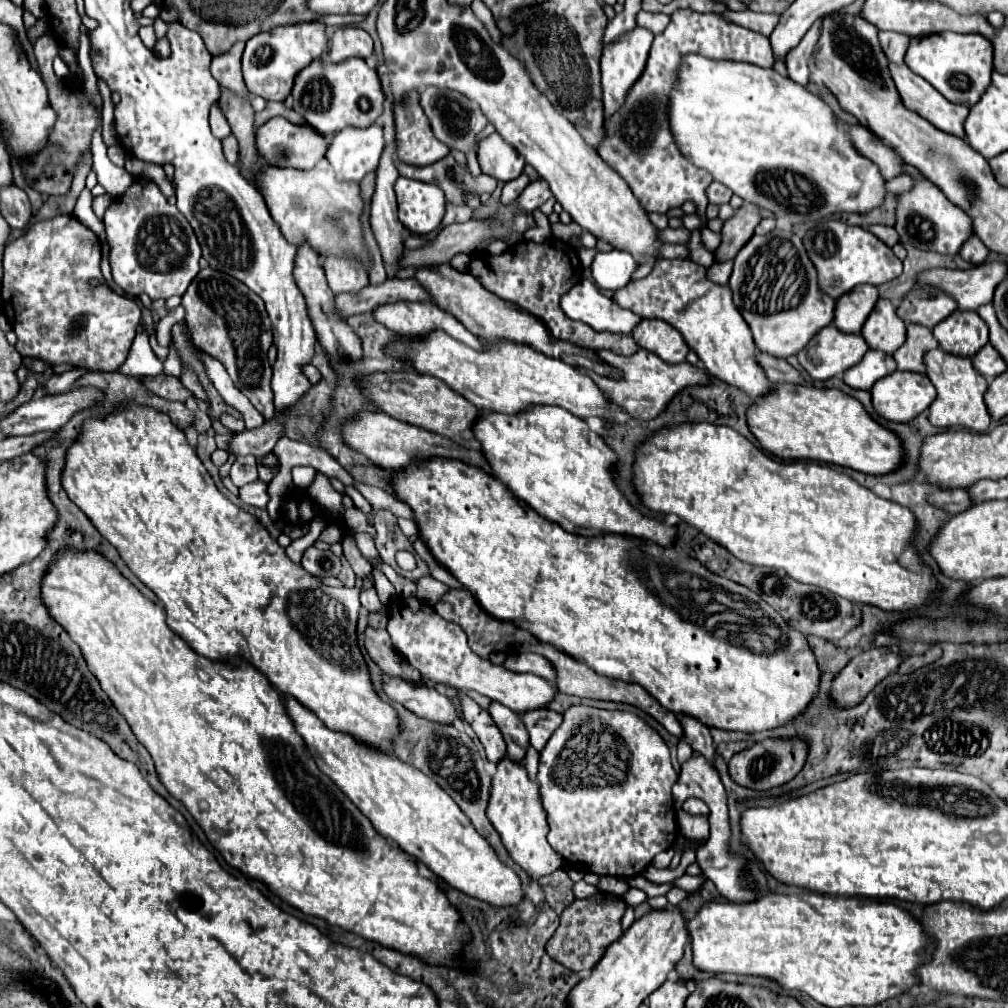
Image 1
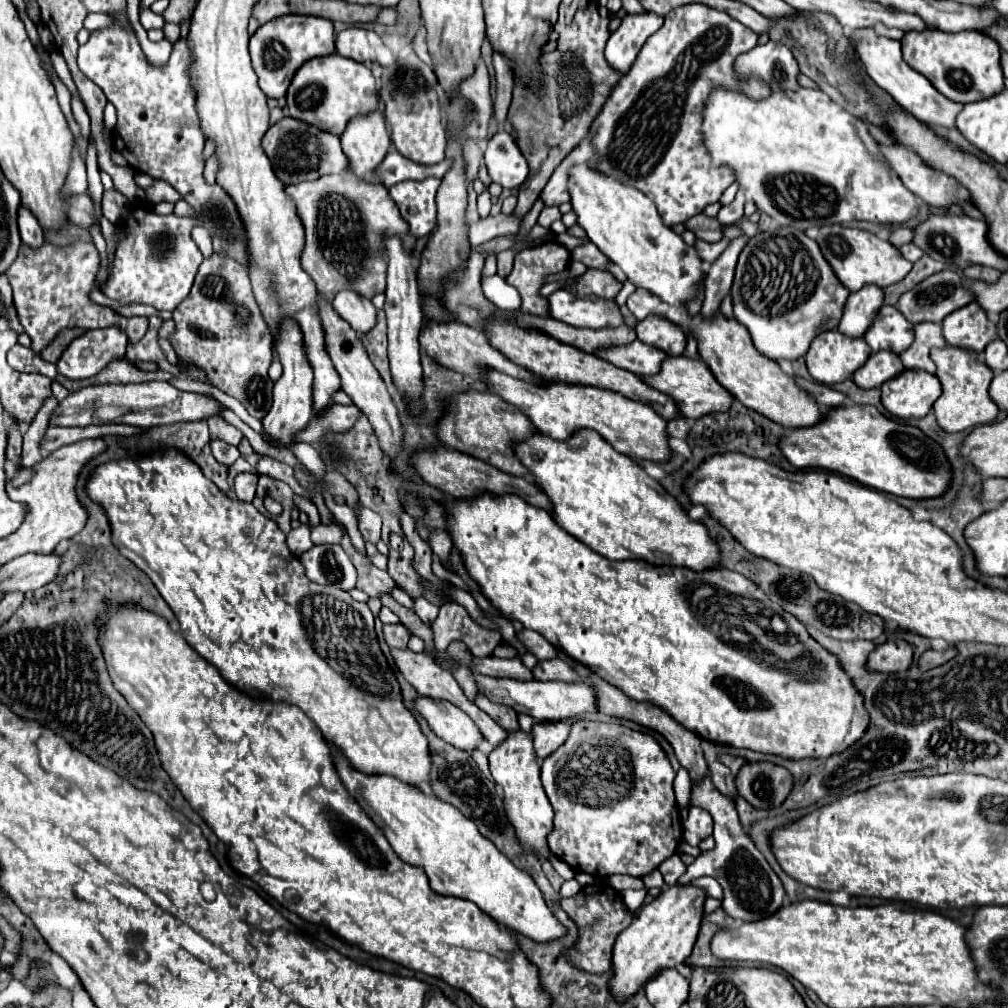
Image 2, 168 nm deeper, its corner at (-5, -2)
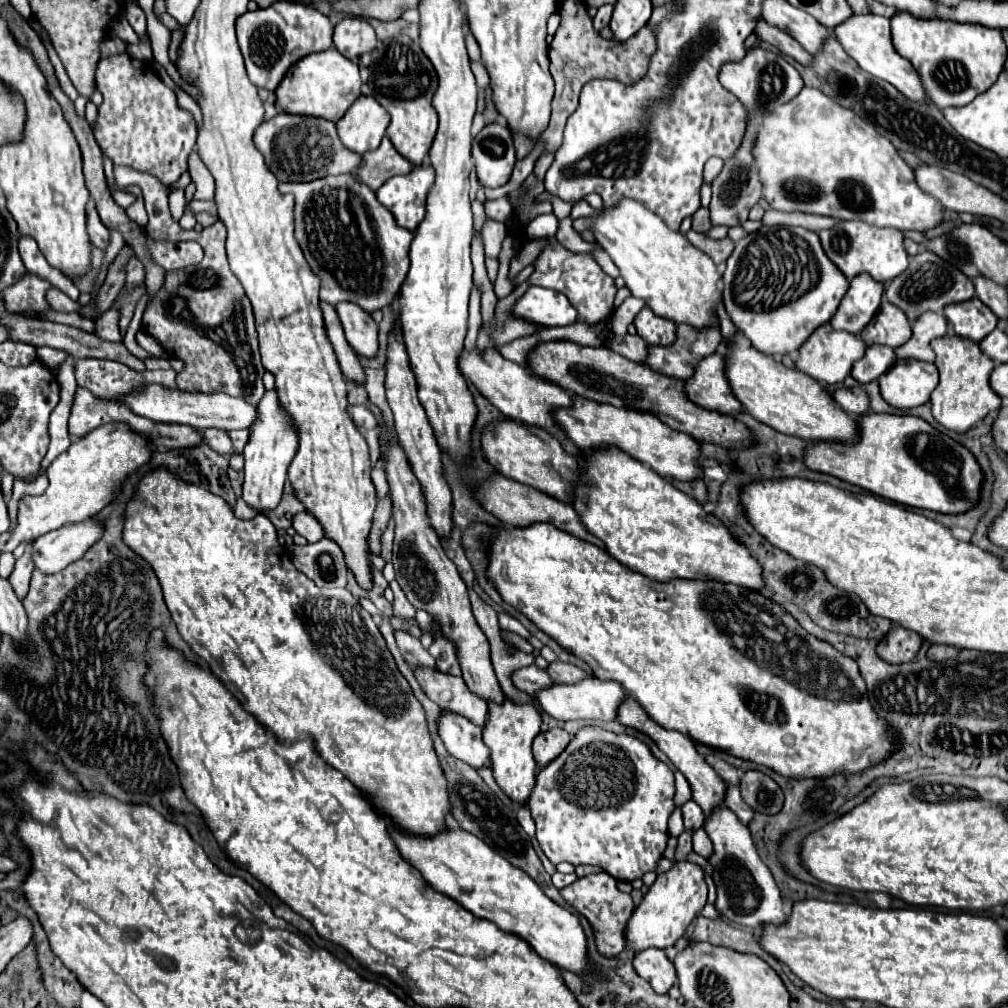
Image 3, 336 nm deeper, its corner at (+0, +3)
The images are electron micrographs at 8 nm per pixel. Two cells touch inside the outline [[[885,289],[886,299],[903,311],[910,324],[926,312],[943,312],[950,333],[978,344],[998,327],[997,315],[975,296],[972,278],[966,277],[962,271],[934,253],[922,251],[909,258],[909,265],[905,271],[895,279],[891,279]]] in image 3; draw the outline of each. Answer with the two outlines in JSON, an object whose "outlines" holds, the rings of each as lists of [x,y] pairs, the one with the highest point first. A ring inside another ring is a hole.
{"outlines":[[[[922,251],[915,257],[909,258],[909,265],[905,271],[895,279],[891,279],[885,289],[886,299],[903,311],[910,324],[926,312],[940,313],[950,304],[967,301],[975,296],[972,278],[966,277],[948,261],[928,251]]],[[[978,296],[944,307],[943,314],[949,324],[950,333],[978,344],[998,327],[999,322],[997,315]]]]}

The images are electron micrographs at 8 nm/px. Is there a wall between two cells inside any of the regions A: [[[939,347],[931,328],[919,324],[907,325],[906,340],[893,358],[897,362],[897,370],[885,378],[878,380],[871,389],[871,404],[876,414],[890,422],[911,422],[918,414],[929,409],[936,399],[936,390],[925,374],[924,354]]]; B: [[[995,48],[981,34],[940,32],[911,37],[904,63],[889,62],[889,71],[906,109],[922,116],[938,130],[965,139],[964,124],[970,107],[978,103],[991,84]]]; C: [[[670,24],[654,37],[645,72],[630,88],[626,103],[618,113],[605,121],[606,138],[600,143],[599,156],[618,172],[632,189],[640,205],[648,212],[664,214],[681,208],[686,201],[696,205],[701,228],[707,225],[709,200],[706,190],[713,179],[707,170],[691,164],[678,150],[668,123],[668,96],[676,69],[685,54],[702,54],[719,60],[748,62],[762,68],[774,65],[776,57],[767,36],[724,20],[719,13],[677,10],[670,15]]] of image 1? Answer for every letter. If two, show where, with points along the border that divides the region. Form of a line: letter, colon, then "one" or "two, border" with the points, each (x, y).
A: two, border (897, 370), (911, 371), (924, 373)
B: two, border (905, 64), (948, 99), (954, 103), (962, 103), (969, 107)
C: one

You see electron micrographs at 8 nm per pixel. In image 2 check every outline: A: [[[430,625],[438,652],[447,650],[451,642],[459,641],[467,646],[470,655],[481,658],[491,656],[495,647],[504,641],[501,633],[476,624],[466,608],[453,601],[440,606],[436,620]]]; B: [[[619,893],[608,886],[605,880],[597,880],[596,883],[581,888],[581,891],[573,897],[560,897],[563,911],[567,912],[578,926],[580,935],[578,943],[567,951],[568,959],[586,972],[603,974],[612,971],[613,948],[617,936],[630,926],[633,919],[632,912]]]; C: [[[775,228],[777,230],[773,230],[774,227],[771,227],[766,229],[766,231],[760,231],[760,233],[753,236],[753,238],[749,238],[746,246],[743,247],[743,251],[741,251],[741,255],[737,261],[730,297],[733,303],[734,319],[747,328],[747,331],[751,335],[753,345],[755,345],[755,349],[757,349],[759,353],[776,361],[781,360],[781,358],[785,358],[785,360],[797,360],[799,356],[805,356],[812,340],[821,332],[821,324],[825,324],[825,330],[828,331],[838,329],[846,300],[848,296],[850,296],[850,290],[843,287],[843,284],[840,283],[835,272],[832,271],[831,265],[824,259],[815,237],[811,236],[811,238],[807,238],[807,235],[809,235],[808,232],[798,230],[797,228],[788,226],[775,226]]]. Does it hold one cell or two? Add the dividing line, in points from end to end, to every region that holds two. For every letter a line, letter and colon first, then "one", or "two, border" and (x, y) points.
A: one
B: one
C: one

